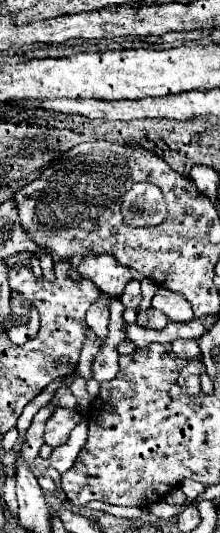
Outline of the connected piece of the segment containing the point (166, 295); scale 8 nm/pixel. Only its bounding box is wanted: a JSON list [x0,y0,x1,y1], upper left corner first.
[153,289,193,321]

